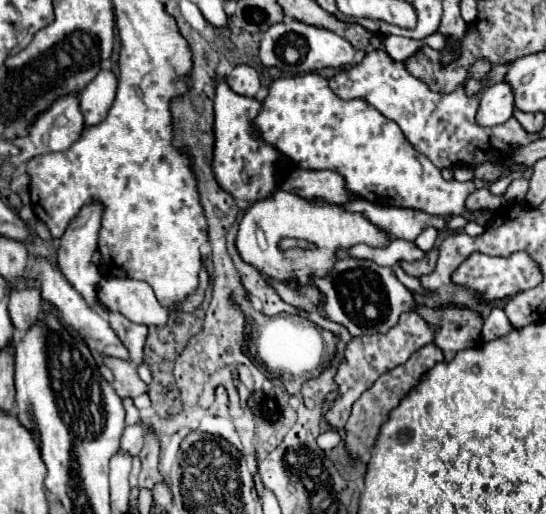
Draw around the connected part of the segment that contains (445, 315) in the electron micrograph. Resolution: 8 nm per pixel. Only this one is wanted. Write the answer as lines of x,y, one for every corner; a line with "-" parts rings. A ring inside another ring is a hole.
416,305
414,311
428,323
440,327
434,343
444,351
446,361
450,361
458,351
482,343
482,319
470,309
430,309

